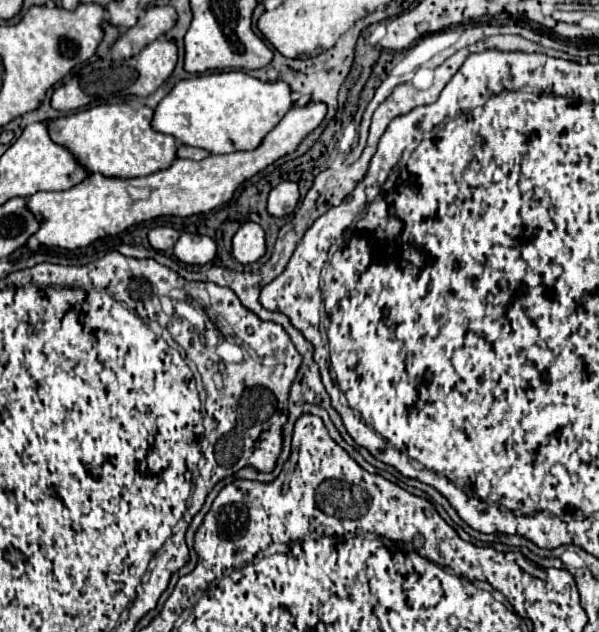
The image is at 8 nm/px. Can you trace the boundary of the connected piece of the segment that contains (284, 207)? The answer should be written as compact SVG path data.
M282 181L268 195L268 213L274 217L286 217L298 203L298 185L294 181Z

